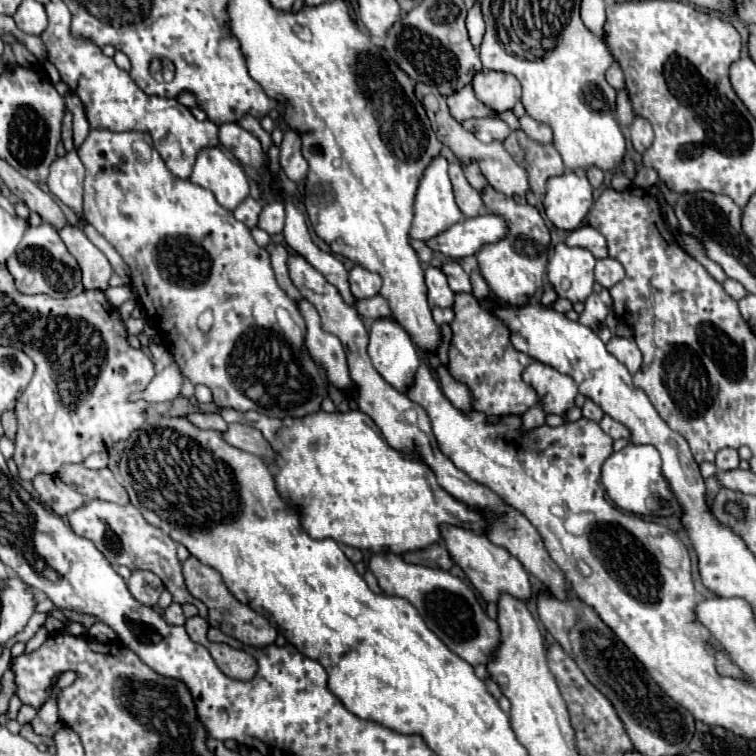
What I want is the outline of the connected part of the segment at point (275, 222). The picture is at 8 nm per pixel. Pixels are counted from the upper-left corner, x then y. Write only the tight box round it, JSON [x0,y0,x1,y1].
[259,201,285,235]

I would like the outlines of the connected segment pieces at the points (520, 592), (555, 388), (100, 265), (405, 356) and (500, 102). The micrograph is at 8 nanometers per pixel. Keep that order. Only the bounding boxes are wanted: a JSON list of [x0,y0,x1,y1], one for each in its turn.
[[441,525,533,601],[523,361,577,415],[59,225,113,291],[369,319,421,393],[471,69,521,113]]

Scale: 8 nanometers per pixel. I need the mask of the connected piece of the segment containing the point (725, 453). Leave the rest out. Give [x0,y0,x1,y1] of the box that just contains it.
[715,449,739,471]

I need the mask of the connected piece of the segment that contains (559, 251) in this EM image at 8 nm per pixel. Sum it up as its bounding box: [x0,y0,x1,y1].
[547,243,595,301]

